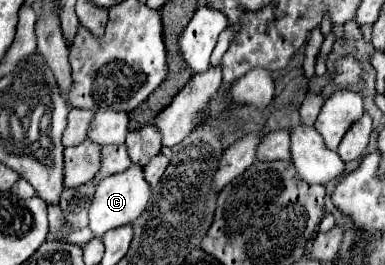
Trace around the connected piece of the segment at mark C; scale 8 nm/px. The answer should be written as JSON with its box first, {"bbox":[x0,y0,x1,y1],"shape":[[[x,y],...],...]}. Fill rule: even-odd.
{"bbox":[89,164,151,238],"shape":[[[131,164],[127,170],[103,178],[99,186],[95,188],[95,196],[89,208],[89,228],[95,234],[95,238],[103,238],[107,230],[113,230],[113,228],[119,228],[119,226],[125,226],[137,220],[139,214],[145,210],[149,196],[151,196],[151,186],[143,178],[141,166]]]}

